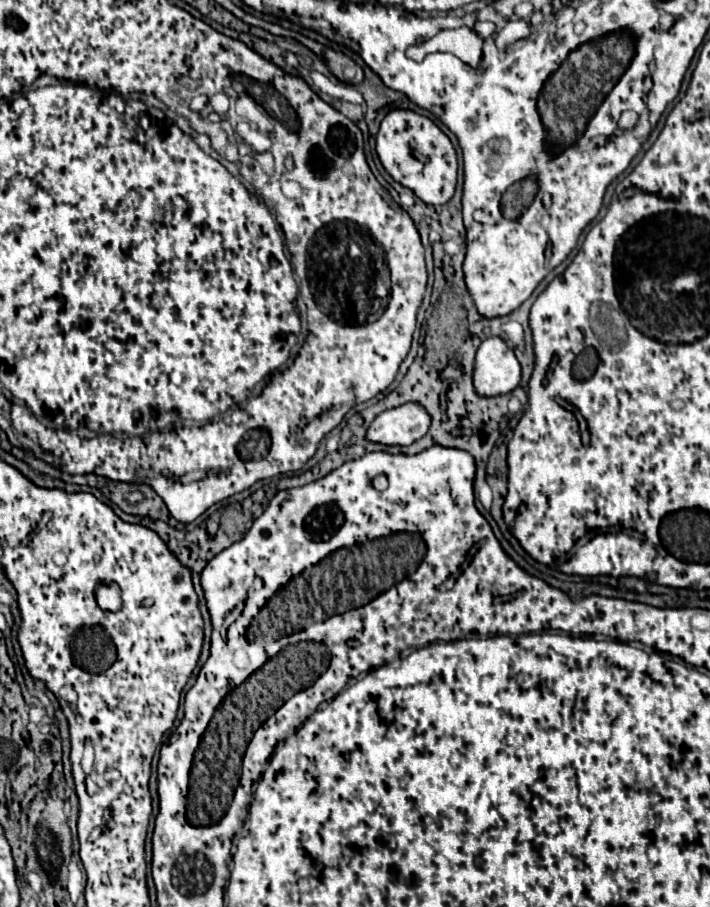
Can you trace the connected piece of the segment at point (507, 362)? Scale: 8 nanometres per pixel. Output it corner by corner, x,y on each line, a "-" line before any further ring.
488,338
476,352
474,390
482,398
510,394
520,384
520,364
502,338

